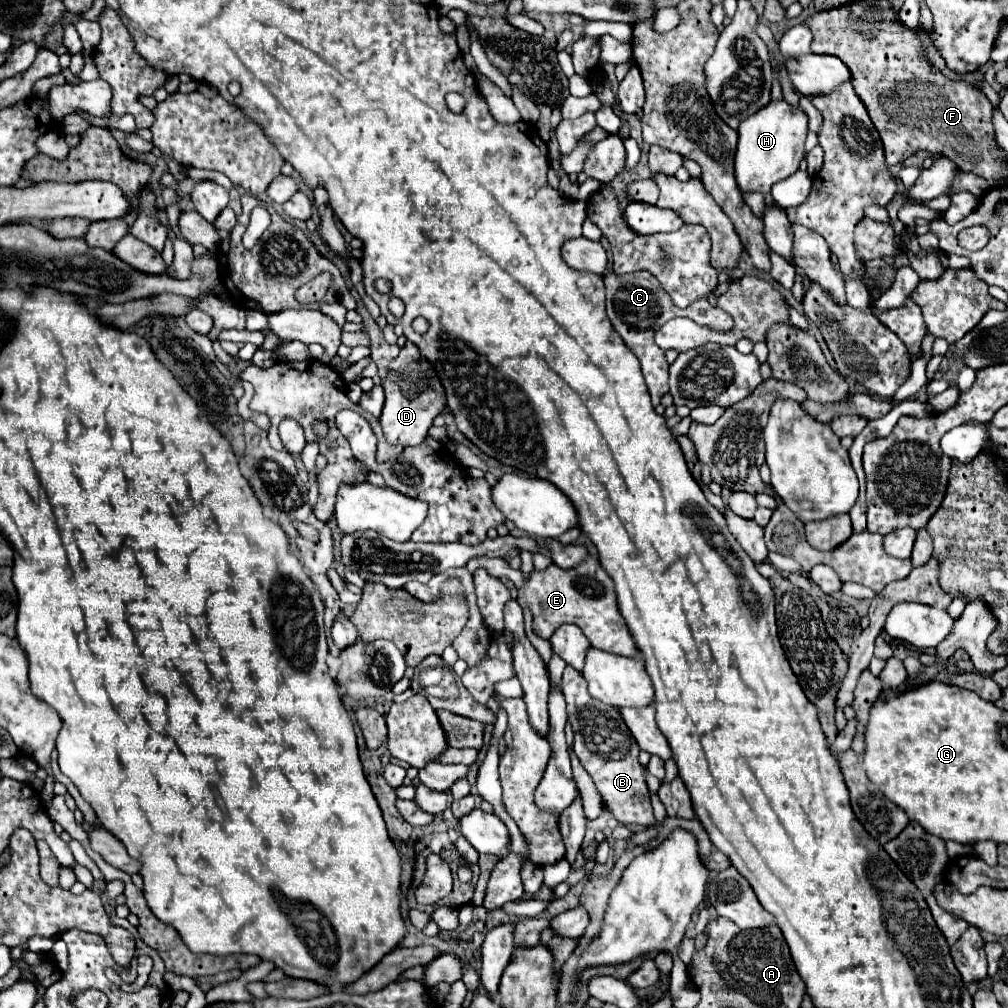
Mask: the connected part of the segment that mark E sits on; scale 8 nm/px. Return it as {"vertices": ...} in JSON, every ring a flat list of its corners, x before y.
{"vertices":[[595,555,587,557,581,565,567,569,567,571,557,567,555,563,551,563,543,571,531,571,529,573,531,577,525,575,521,569,511,569,511,565,503,558,482,556,475,557,467,563,467,569,471,569,471,571,475,571,479,567,487,569,491,575,505,575,515,583,517,601,521,607,527,607,531,611,533,631,539,637,549,639,561,623,573,623,583,631,583,635,589,639,589,643,597,649,617,653,617,655,625,655,625,657,639,655,639,651,631,639,631,633,627,631,627,623,617,609,617,597,615,597,613,581,603,571,603,567,599,565]]}

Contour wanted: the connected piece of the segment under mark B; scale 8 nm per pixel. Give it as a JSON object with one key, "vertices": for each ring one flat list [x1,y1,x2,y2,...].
{"vertices":[[565,667,561,693,565,695,569,723,575,731,573,751,579,757,583,769,591,775,597,791,603,797,603,805,623,825,653,825,655,817,639,763,639,745,629,733,623,719,619,717,619,711,611,705,593,699,587,691,587,681,573,667]]}

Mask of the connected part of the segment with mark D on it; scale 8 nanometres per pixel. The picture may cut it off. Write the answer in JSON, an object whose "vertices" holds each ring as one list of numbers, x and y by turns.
{"vertices":[[407,343,401,349,399,357,389,365,389,375,383,381,383,389,385,407,379,421,387,443,403,447,419,445,427,437,427,429,431,427,433,419,445,407,445,391,437,373,413,343]]}

